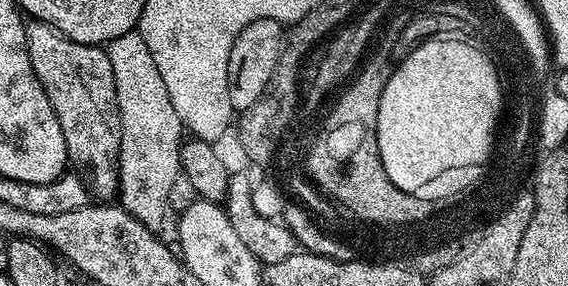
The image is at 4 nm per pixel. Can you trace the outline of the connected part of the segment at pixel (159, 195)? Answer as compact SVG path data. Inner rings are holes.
M139 30L122 33L122 37L114 37L106 45L110 57L110 69L114 69L114 89L116 104L122 121L122 141L120 142L120 160L116 168L120 171L120 190L118 192L119 206L150 228L154 232L161 230L164 218L168 215L168 198L172 195L172 186L176 178L181 178L180 145L185 134L184 124L181 123L174 104L170 101L170 93L166 93L166 84L162 81L162 73L158 73L158 65L154 65L154 57L150 48L140 36Z

